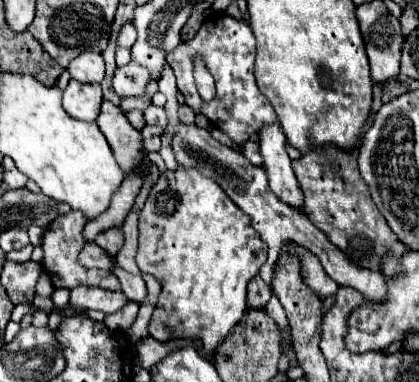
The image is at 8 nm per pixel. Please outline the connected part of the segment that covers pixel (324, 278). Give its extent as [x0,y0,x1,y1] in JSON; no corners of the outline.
[303,251,337,297]

